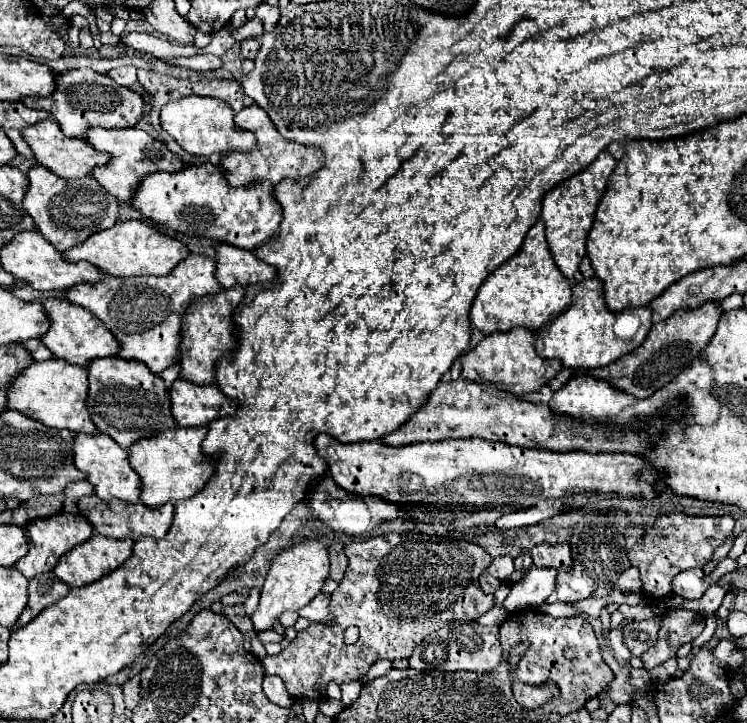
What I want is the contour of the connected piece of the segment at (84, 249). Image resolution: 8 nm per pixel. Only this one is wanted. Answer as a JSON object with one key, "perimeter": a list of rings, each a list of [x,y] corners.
{"perimeter":[[[118,221],[114,227],[106,231],[98,231],[90,235],[84,243],[78,247],[72,247],[70,251],[62,253],[62,257],[68,263],[88,261],[100,271],[114,275],[114,277],[130,277],[130,275],[168,275],[182,259],[186,259],[190,253],[184,243],[178,239],[172,239],[164,233],[158,233],[156,229],[148,227],[144,221]]]}

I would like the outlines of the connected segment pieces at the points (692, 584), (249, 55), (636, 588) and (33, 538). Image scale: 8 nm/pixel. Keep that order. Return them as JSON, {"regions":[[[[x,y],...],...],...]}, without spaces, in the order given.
{"regions":[[[[688,569],[682,571],[678,577],[674,577],[672,587],[674,587],[674,595],[682,599],[700,599],[710,585],[704,581],[702,569]]],[[[248,39],[248,41],[244,41],[244,43],[240,43],[240,47],[242,47],[242,55],[244,55],[244,59],[256,59],[256,55],[258,55],[258,49],[260,49],[260,41],[258,39]]],[[[630,567],[630,569],[626,569],[626,571],[622,573],[622,591],[626,591],[626,589],[633,589],[633,591],[637,593],[642,592],[639,571],[638,569],[634,569],[634,567]]],[[[58,513],[58,515],[52,515],[52,517],[44,517],[44,519],[32,519],[28,525],[26,525],[26,535],[28,535],[28,553],[16,563],[16,569],[26,577],[26,579],[32,579],[34,575],[40,575],[40,573],[46,573],[46,571],[52,571],[58,563],[58,559],[70,551],[72,547],[88,541],[92,537],[94,529],[92,525],[82,519],[80,515],[76,513]]]]}

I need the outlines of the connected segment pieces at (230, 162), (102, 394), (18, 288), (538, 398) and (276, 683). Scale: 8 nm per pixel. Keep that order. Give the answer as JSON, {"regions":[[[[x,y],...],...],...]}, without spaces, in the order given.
{"regions":[[[[250,105],[250,107],[244,107],[240,113],[236,113],[234,117],[236,125],[240,129],[246,129],[246,131],[252,131],[256,135],[256,149],[252,149],[250,153],[226,153],[220,161],[220,167],[224,169],[224,175],[226,175],[226,181],[232,185],[232,187],[250,187],[254,183],[262,183],[262,181],[268,181],[272,185],[280,183],[282,179],[302,179],[306,175],[312,175],[314,171],[318,171],[318,167],[322,167],[322,151],[318,147],[306,147],[306,145],[298,145],[298,143],[292,143],[288,139],[284,139],[274,123],[270,121],[270,117],[258,107],[258,105]]],[[[120,357],[94,359],[88,367],[88,413],[96,429],[104,435],[110,435],[120,447],[128,449],[142,437],[152,437],[176,427],[176,421],[170,413],[170,397],[164,381],[154,375],[140,361],[126,361]]],[[[14,285],[10,293],[14,293],[18,299],[24,299],[24,301],[32,301],[32,299],[44,301],[48,297],[64,297],[64,291],[34,291],[30,285]]],[[[544,385],[540,391],[534,391],[530,395],[520,395],[518,399],[524,399],[524,401],[532,401],[532,403],[548,403],[552,399],[552,389],[548,385]]],[[[266,675],[264,677],[264,695],[272,701],[272,703],[276,703],[276,705],[280,705],[280,707],[292,707],[294,705],[294,699],[290,697],[290,693],[286,691],[286,685],[284,685],[284,681],[280,679],[280,677],[276,677],[276,675]]]]}

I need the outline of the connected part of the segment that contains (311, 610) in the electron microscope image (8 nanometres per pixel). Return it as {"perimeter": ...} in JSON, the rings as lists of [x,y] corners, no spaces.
{"perimeter":[[[322,593],[316,595],[314,601],[310,601],[306,607],[302,607],[300,617],[308,619],[308,621],[316,621],[316,623],[326,623],[326,625],[334,625],[334,617],[330,615],[330,595]]]}

